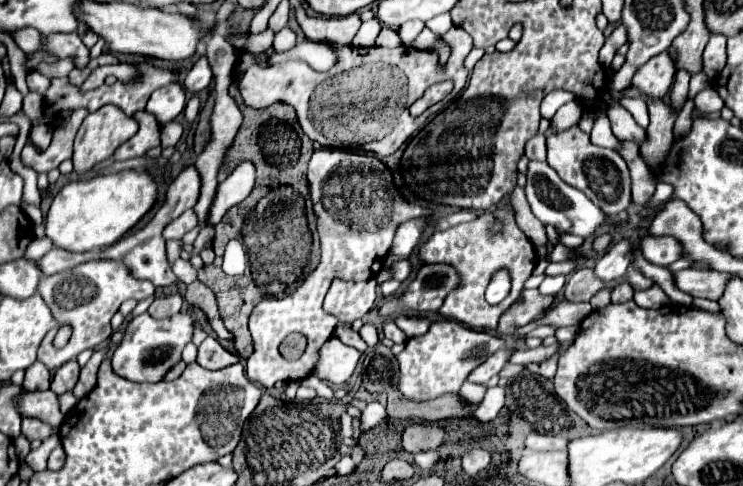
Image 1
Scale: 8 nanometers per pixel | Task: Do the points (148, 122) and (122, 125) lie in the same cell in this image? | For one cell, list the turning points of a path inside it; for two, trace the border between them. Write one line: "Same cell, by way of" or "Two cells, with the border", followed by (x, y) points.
Two cells, with the border (113, 158), (114, 153), (124, 143), (126, 143), (126, 141), (129, 141), (138, 132), (139, 123), (136, 121), (136, 118), (133, 117)

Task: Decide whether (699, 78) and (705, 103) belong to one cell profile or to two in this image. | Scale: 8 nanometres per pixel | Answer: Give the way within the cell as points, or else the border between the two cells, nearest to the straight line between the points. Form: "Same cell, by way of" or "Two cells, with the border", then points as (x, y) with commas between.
Two cells, with the border (693, 99), (700, 91), (703, 91), (704, 89), (707, 89), (711, 86)

